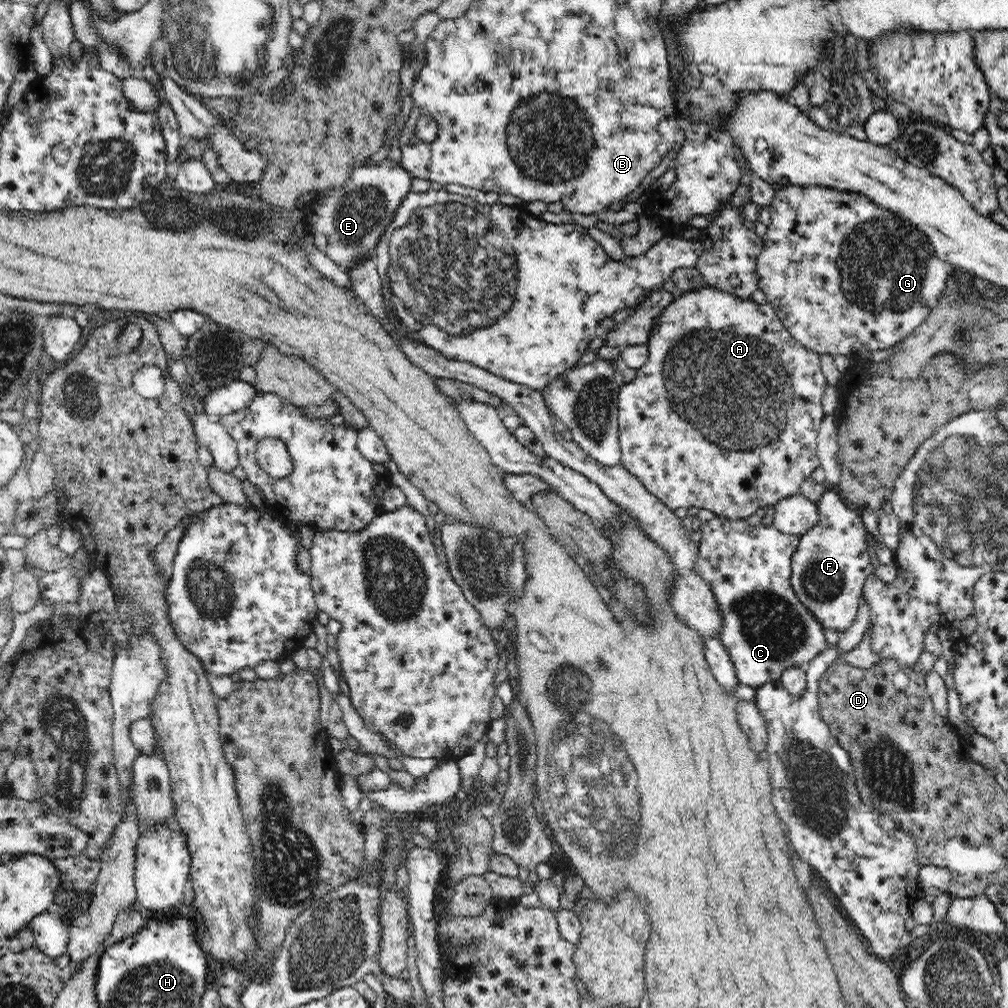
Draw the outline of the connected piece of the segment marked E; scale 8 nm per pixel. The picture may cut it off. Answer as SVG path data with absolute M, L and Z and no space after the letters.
M386 158L378 165L364 163L352 170L342 188L335 188L319 197L312 205L302 208L305 217L306 230L312 234L312 243L321 250L330 260L334 260L337 266L355 266L362 263L364 259L375 258L375 246L384 235L386 228L392 224L394 213L402 204L402 200L412 190L412 175L400 167L400 162L394 162Z

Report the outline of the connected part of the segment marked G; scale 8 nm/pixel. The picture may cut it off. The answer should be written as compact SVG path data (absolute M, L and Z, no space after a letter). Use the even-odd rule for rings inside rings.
M790 185L775 192L774 201L770 204L770 216L768 232L763 242L764 248L756 262L759 290L764 292L767 303L774 308L776 316L795 340L819 355L865 356L870 351L884 350L893 346L906 335L912 334L928 318L929 312L932 312L944 295L948 272L952 272L953 267L937 257L932 243L924 232L909 221L903 220L895 212L872 203L860 192L838 192L820 186Z

